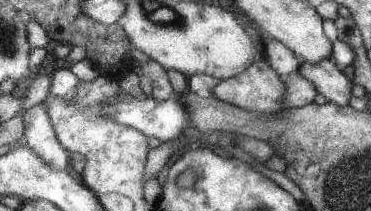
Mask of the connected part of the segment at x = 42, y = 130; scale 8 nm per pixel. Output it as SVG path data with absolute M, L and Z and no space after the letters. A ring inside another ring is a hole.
M42 103L29 108L25 114L26 144L35 150L54 170L70 172L71 152L60 142L50 115Z

